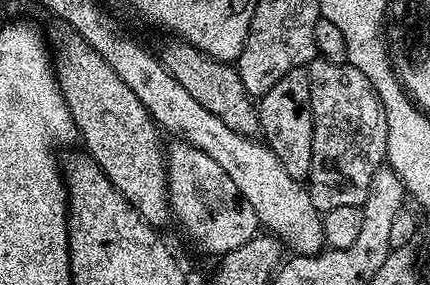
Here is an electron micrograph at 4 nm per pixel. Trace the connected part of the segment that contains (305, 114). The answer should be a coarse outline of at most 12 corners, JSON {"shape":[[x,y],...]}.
{"shape":[[309,72],[280,76],[257,103],[261,137],[288,176],[310,177]]}

